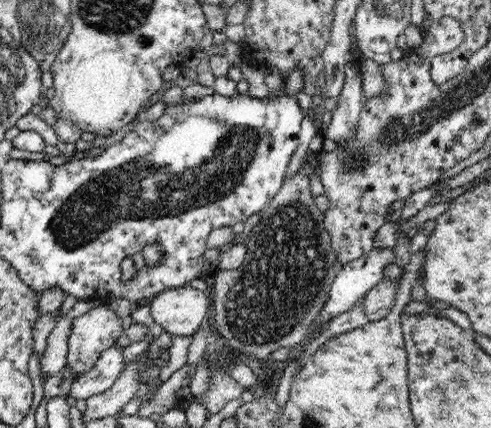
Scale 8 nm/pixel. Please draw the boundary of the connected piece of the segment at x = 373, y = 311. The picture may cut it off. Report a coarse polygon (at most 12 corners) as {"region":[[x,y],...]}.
{"region":[[385,277],[363,296],[365,315],[381,320],[398,292]]}

